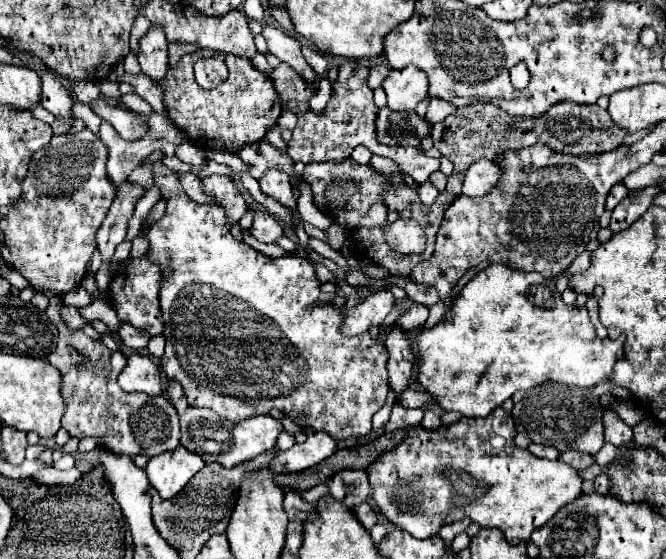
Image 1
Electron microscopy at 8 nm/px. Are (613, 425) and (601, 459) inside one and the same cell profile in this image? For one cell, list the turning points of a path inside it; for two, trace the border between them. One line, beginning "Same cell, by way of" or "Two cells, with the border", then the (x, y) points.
Two cells, with the border (605, 442), (611, 443), (615, 446), (627, 447)

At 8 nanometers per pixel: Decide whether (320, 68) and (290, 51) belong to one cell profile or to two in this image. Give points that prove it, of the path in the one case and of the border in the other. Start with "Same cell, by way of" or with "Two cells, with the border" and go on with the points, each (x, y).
Two cells, with the border (303, 44), (301, 46), (302, 55), (304, 56), (304, 59), (310, 64), (310, 67), (312, 67), (312, 69), (317, 73), (318, 77)

